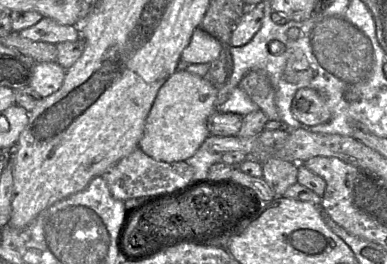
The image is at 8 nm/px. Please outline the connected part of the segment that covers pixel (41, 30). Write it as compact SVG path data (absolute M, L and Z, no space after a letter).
M42 17L35 25L19 32L20 36L33 42L43 42L57 46L67 41L76 41L81 37L74 25L62 25Z

